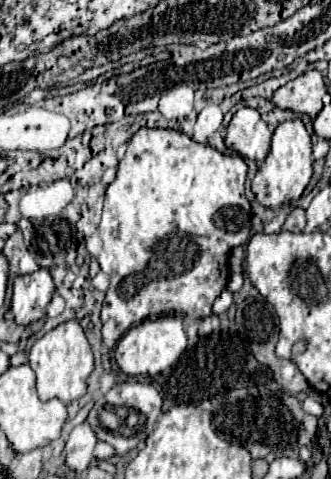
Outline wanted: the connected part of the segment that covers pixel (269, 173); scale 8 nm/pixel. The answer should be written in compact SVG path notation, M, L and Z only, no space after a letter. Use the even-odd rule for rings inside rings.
M294 119L294 121L284 121L282 125L278 125L272 135L272 149L252 181L252 193L256 195L258 203L264 207L278 207L282 203L300 199L302 191L310 183L312 163L314 163L312 141L304 123L300 119Z

